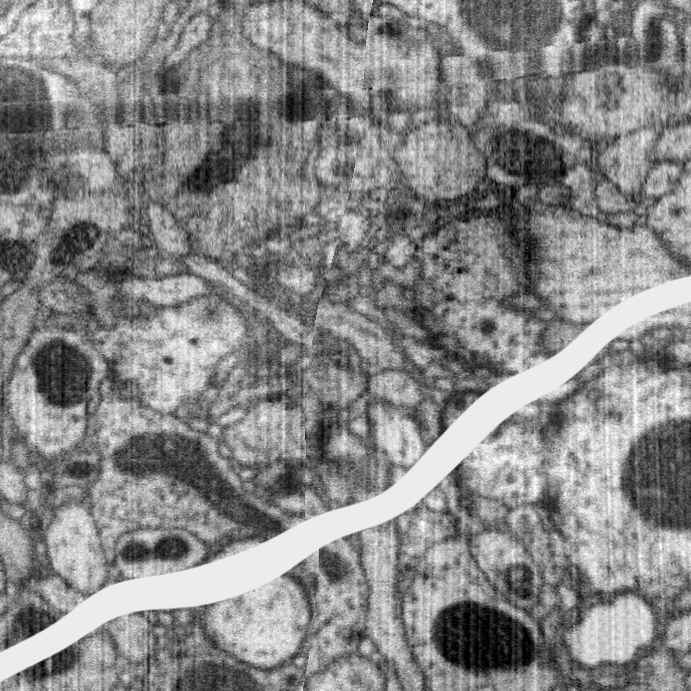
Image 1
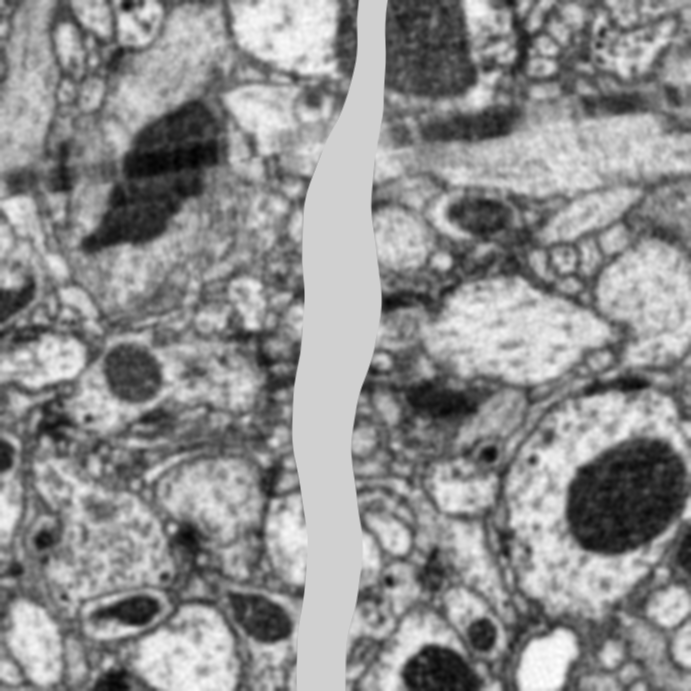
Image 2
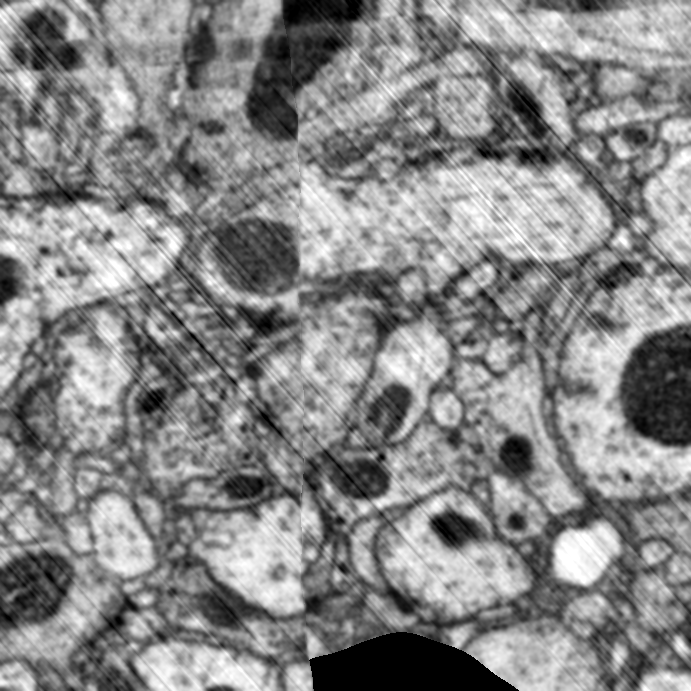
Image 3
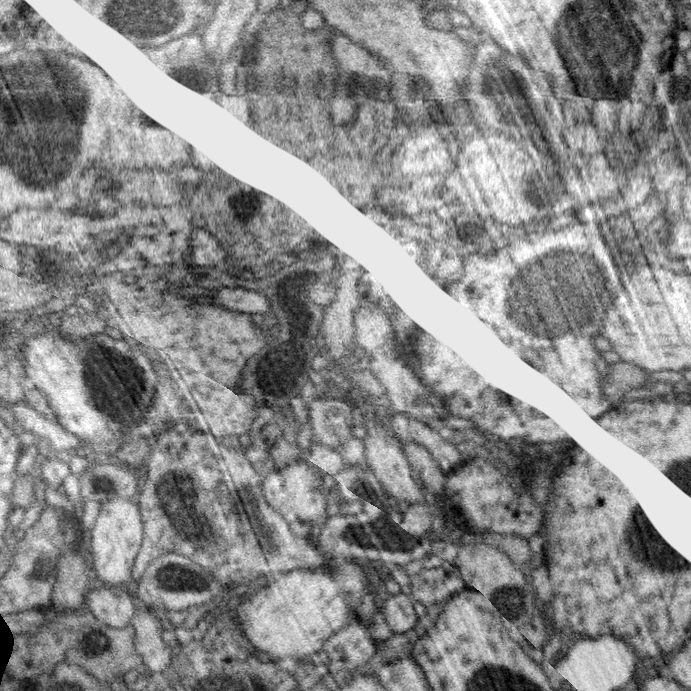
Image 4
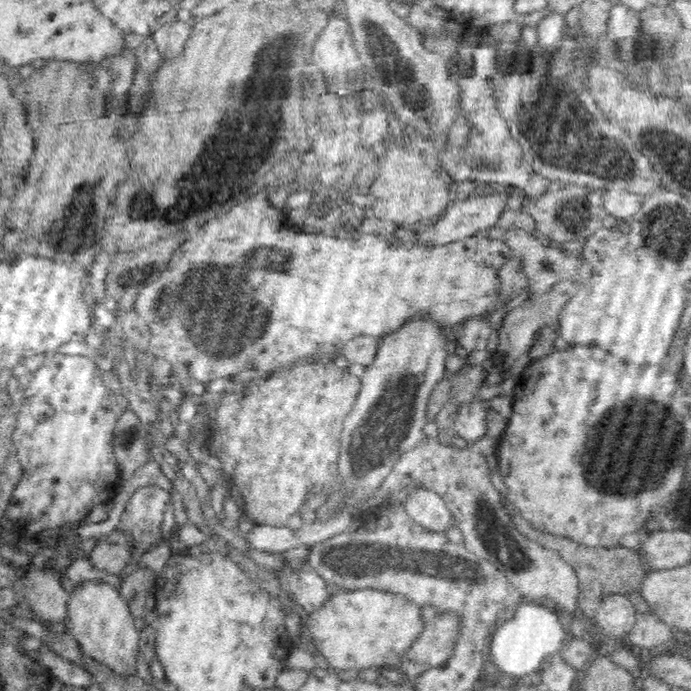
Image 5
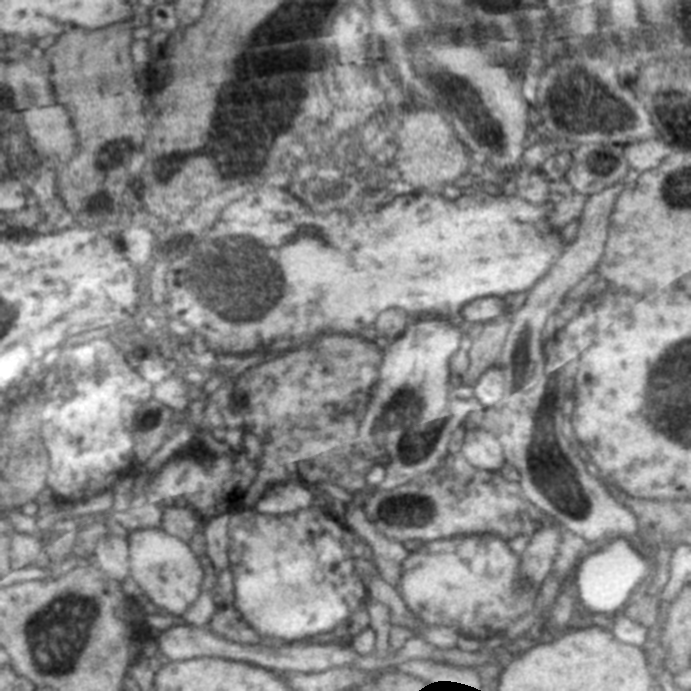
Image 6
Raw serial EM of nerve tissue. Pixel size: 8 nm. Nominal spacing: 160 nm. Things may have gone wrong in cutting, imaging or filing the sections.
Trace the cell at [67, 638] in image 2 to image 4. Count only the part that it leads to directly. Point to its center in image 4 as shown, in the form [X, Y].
[149, 638]

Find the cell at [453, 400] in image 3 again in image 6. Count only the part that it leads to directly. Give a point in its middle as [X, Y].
[485, 452]

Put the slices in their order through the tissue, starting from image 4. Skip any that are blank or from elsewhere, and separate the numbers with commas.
4, 1, 2, 3, 6, 5

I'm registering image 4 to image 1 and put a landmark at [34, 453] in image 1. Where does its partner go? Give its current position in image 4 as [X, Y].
[90, 467]

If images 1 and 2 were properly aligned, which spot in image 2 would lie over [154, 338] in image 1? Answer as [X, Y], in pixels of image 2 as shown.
[73, 404]

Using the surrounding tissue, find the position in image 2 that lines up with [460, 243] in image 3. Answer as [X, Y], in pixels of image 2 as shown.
[404, 383]

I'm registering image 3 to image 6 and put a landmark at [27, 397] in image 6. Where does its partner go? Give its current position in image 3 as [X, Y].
[47, 357]

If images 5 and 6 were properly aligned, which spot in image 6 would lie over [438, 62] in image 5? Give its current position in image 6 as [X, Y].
[456, 28]

